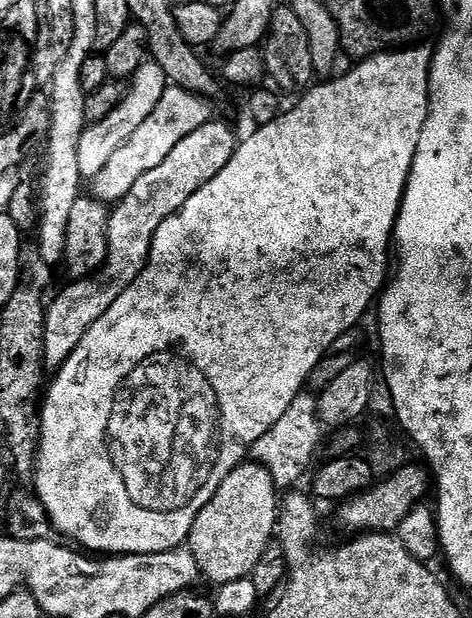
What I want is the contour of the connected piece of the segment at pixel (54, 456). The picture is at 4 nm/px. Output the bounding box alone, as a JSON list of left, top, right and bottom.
[35,45,433,557]

